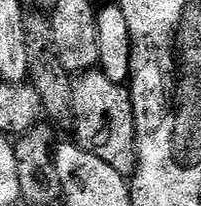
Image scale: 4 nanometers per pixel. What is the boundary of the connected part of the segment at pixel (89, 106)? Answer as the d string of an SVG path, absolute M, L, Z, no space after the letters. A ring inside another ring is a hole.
M92 69L76 74L72 82L74 142L81 149L101 157L117 173L128 177L135 173L135 114L131 92L124 84L109 81L102 71Z

